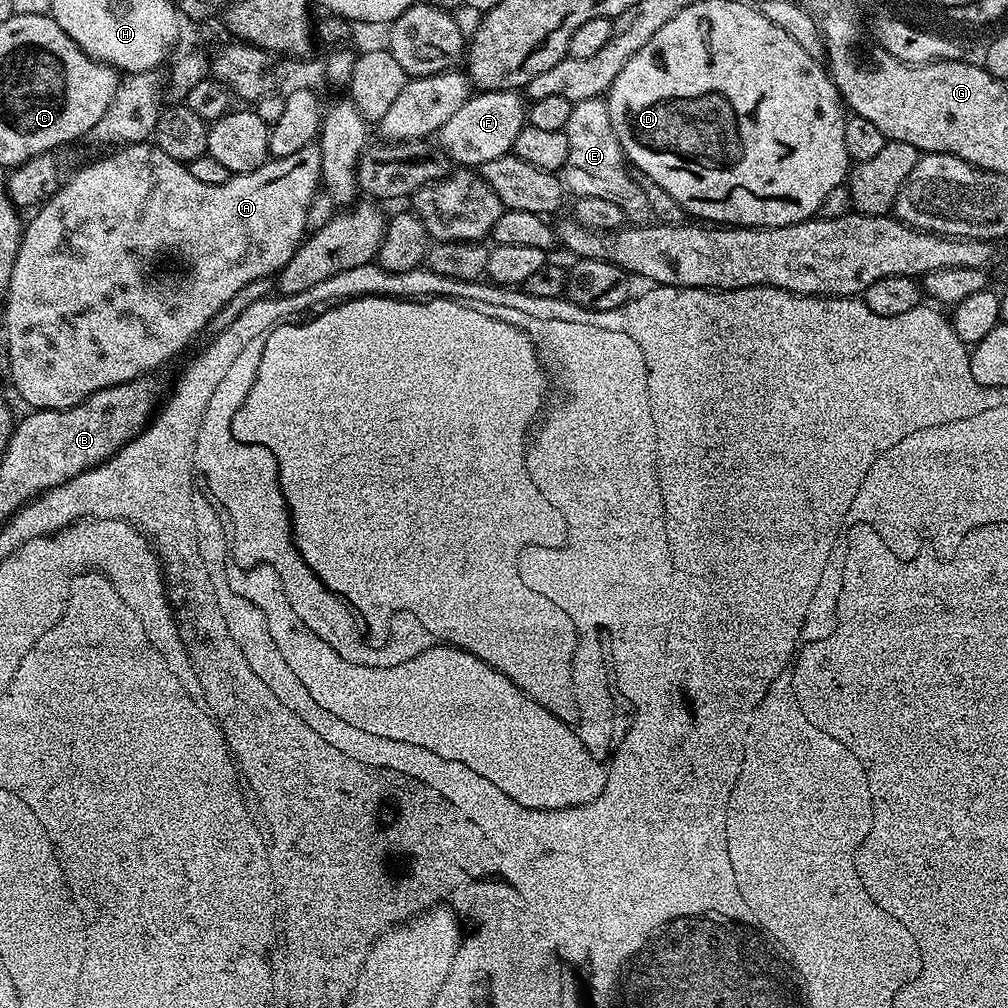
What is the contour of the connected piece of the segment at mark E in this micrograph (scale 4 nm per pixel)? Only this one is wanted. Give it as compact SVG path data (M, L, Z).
M595 96L575 101L564 133L566 142L570 142L570 154L566 154L562 169L565 189L571 195L573 192L576 196L589 196L592 200L605 200L606 203L613 204L628 219L625 221L633 225L649 223L653 219L652 200L648 197L647 190L639 184L641 181L630 171L630 165L618 142L618 134L614 134L614 126L610 126L607 99Z

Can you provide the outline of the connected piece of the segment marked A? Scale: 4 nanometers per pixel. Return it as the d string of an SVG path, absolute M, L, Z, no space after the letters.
M155 143L130 144L117 147L109 156L80 168L69 175L60 188L48 200L31 213L32 221L22 228L18 258L14 258L14 270L10 274L10 286L3 293L4 340L8 343L8 372L16 392L29 405L29 409L68 408L104 387L129 383L140 377L155 373L155 368L172 360L192 339L196 332L203 333L218 310L234 294L250 282L264 276L275 277L294 258L304 243L306 233L306 210L310 210L310 198L321 187L320 150L315 143L306 145L296 154L286 154L268 159L258 170L229 175L222 186L205 186L190 174L187 166L166 154Z

